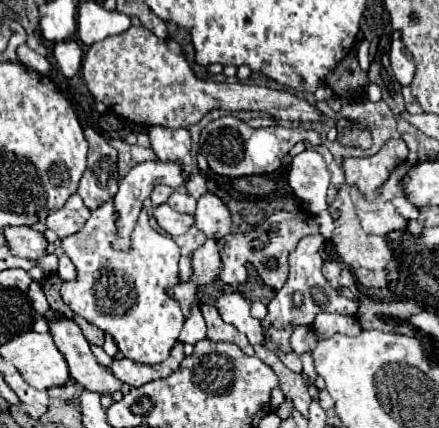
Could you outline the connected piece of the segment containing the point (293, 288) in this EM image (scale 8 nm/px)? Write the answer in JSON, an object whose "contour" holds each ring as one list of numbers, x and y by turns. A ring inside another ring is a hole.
{"contour":[[305,236,293,254,289,256,291,272,285,282,285,286,273,296,269,302,267,310,269,314,263,318,263,326,275,326,275,328,285,328,285,326,311,326,313,318,317,312,339,312,353,316,359,308,357,300,351,298,351,292,347,288,333,288,329,280,321,274,321,252,323,252,323,236]]}

